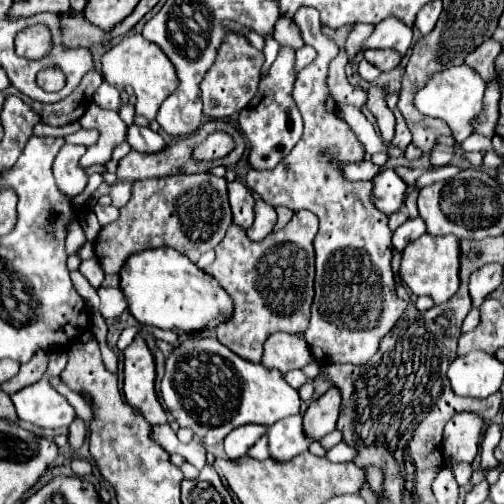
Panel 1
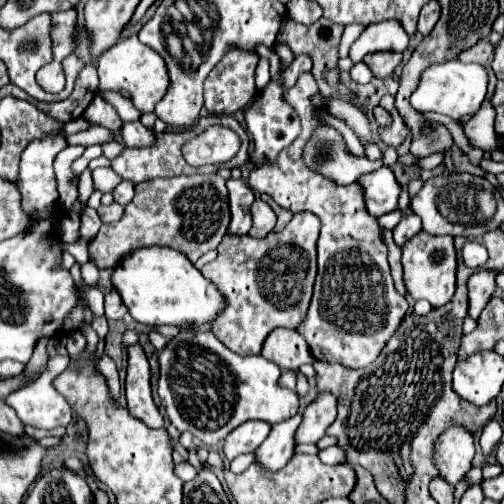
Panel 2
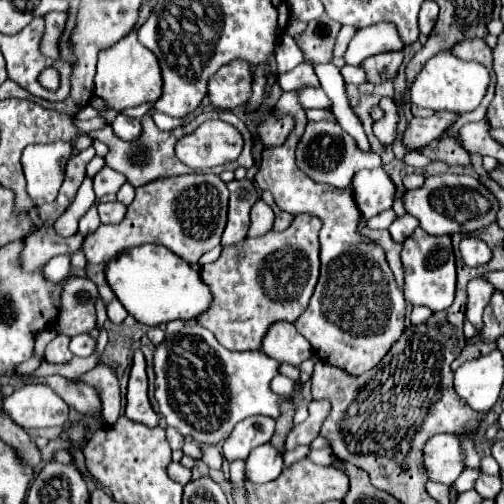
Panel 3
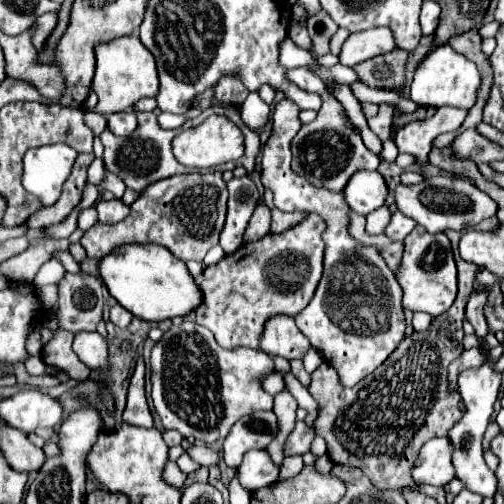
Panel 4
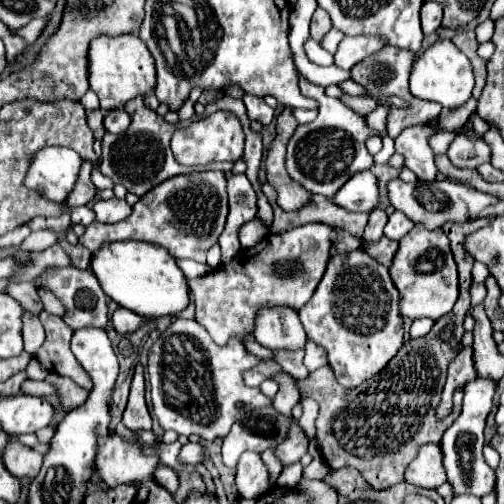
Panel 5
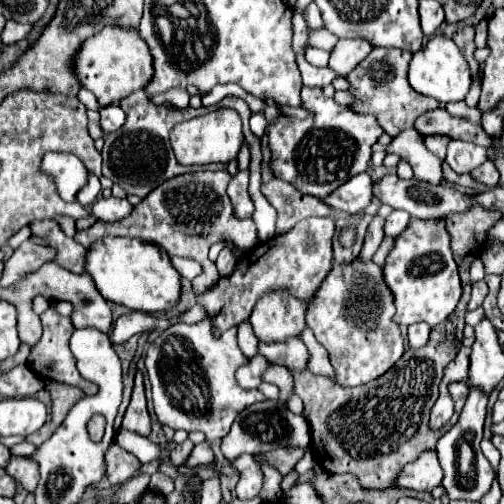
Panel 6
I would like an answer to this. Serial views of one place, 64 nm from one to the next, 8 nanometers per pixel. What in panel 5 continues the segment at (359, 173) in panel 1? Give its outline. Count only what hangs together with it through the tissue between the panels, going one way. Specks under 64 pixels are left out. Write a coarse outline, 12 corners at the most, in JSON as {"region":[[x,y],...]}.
{"region":[[322,86],[314,122],[288,142],[286,168],[312,194],[332,198],[368,170],[366,118]]}

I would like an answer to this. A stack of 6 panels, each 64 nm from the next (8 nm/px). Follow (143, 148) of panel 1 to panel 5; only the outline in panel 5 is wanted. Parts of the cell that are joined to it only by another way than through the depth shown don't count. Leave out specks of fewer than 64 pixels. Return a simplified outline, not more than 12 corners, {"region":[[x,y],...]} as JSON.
{"region":[[124,108],[108,112],[104,126],[112,134],[122,134],[130,126]]}

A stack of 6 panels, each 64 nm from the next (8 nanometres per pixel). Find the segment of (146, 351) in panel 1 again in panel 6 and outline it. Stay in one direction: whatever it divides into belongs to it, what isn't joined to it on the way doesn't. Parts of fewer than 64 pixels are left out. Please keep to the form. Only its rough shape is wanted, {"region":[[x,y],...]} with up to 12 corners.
{"region":[[136,370],[134,392],[122,428],[150,434],[142,372]]}

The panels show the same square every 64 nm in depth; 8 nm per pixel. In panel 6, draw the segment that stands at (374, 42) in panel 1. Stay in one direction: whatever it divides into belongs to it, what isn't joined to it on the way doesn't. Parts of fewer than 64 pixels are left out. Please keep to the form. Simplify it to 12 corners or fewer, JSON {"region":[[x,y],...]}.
{"region":[[342,38],[330,52],[330,68],[348,76],[370,52],[362,38]]}

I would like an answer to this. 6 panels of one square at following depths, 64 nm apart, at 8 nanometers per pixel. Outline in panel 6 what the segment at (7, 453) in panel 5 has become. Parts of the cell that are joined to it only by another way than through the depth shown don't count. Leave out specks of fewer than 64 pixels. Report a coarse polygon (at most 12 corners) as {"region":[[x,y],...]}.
{"region":[[10,456],[6,472],[30,494],[40,480],[30,456]]}

